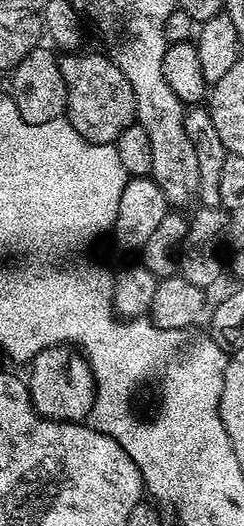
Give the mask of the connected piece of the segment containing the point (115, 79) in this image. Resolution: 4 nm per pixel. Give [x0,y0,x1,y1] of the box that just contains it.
[59,53,136,144]

